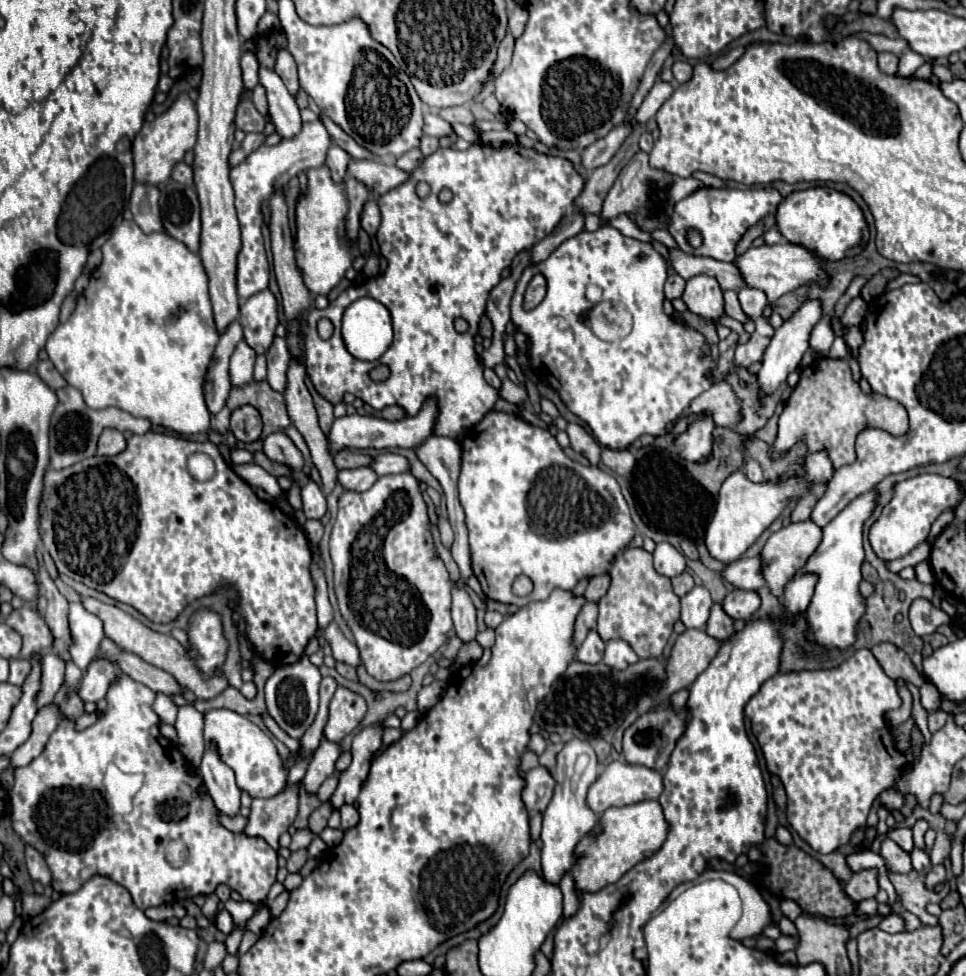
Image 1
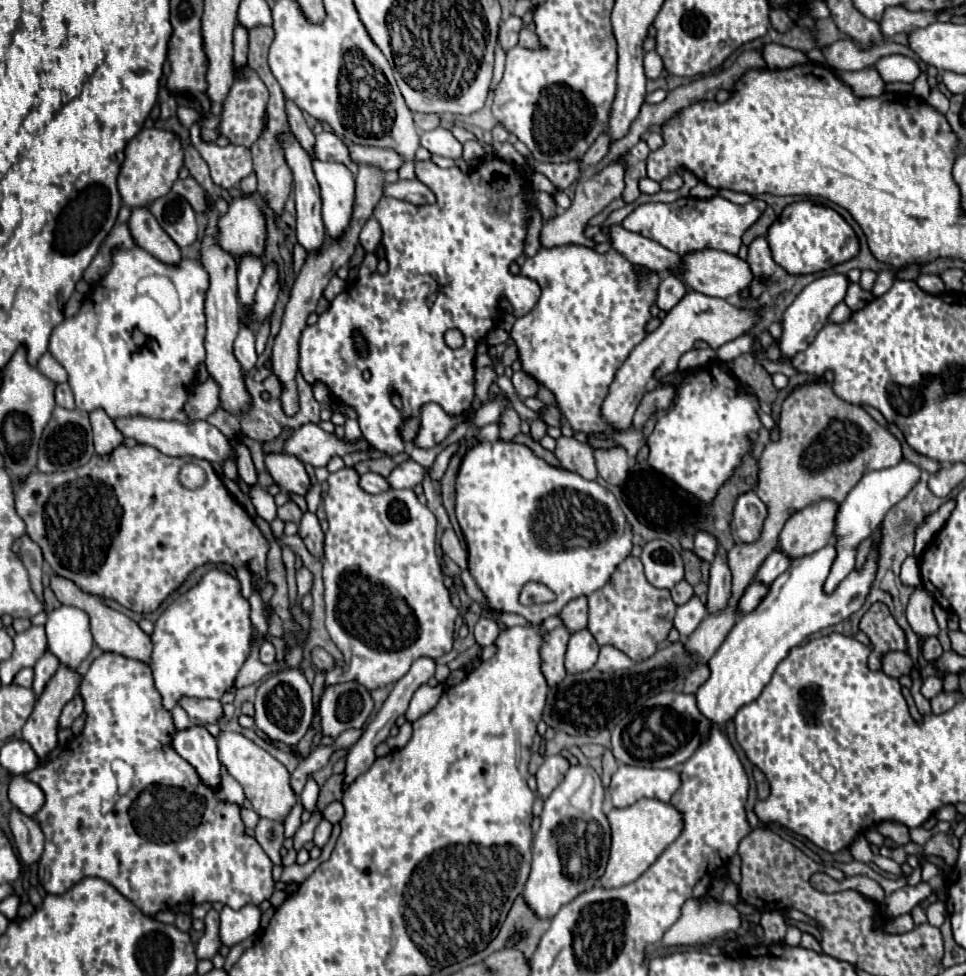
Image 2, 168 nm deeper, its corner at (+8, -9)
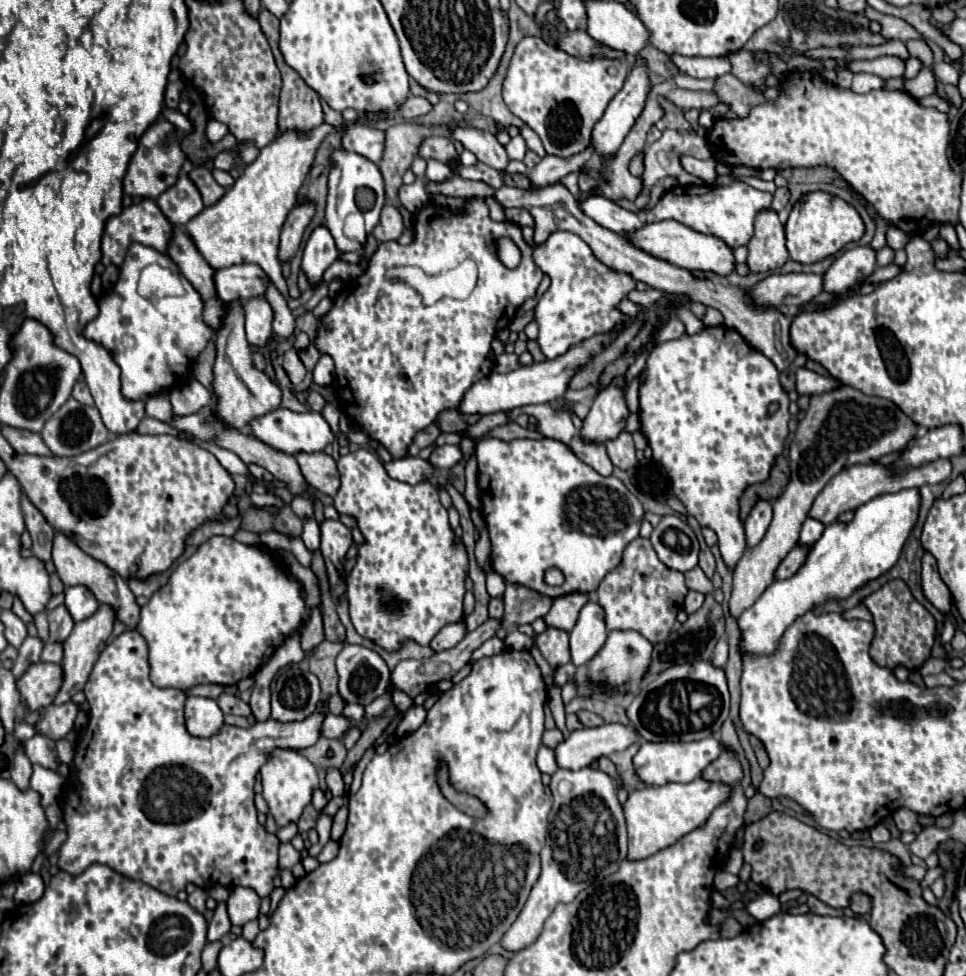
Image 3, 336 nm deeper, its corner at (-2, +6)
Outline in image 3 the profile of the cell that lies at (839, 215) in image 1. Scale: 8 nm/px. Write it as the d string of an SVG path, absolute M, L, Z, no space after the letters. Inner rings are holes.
M825 191L807 193L795 203L795 207L789 213L789 219L785 223L787 233L787 249L789 257L797 263L817 263L823 261L829 255L835 255L841 251L847 243L859 241L865 233L863 219L855 211L853 205L843 201L841 197L835 197Z

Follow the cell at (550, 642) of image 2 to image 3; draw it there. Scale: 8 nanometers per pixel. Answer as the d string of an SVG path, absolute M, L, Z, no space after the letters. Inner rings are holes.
M547 629L535 639L535 647L547 659L547 663L557 669L571 661L569 657L569 635L559 629Z

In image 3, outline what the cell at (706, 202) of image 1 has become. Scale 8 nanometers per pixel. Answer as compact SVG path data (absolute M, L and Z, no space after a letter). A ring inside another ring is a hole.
M733 183L727 187L713 187L713 185L677 185L675 189L669 189L661 201L645 215L647 223L663 221L663 219L675 219L697 233L715 235L719 237L727 247L737 249L741 245L747 245L753 237L753 219L759 211L767 209L771 205L773 195L765 191L757 191L747 183Z

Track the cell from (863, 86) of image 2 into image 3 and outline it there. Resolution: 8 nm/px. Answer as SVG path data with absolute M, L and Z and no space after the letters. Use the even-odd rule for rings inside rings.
M857 73L853 77L853 83L851 83L851 91L855 93L869 93L869 91L875 91L875 89L883 89L885 81L877 75L871 75L871 73Z

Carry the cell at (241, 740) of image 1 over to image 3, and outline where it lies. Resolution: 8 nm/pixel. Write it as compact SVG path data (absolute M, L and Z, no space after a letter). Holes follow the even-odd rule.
M275 749L269 761L261 767L261 777L263 777L263 797L269 805L269 813L273 815L277 827L297 823L303 809L311 803L313 791L319 789L319 777L315 765L297 751Z

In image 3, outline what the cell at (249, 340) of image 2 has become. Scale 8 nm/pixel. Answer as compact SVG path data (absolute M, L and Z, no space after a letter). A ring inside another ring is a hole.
M251 297L241 303L245 315L245 331L247 341L251 345L265 345L271 339L271 323L273 323L273 309L267 305L265 297Z

